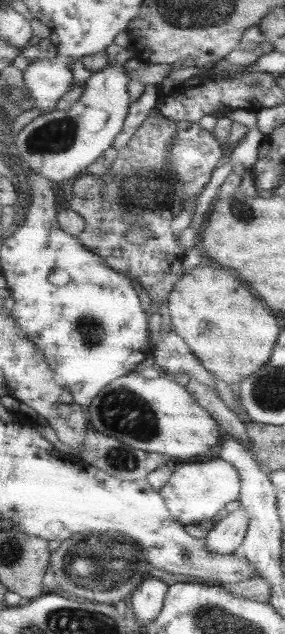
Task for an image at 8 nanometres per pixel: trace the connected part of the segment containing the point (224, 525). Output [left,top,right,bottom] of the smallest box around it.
[205,506,251,556]

